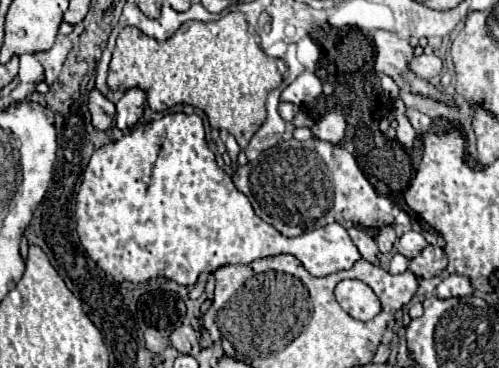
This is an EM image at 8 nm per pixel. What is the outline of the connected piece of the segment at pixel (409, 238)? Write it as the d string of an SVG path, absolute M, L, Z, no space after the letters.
M410 230L410 232L404 232L400 236L400 244L398 244L398 252L404 254L408 260L412 260L416 254L420 254L424 248L426 248L426 240L420 232L416 230Z

